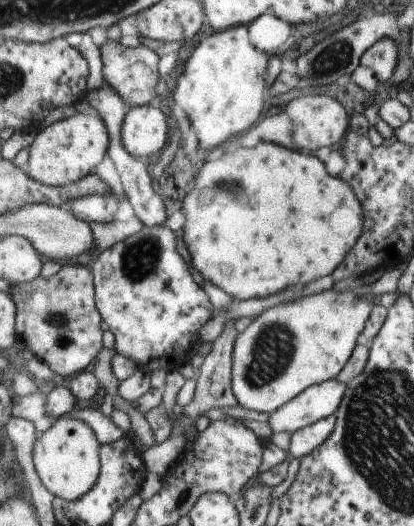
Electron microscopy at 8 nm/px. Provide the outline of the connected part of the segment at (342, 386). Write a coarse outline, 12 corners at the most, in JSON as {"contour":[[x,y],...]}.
{"contour":[[314,384],[270,414],[274,432],[294,433],[336,414],[347,385]]}

